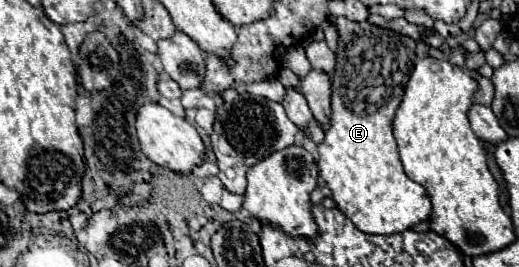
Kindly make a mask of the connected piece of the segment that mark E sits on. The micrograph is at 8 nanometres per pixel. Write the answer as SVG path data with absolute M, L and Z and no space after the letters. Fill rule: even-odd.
M333 18L339 32L337 66L331 76L331 128L325 132L325 140L319 144L319 178L331 188L333 200L339 210L353 220L353 224L367 234L395 234L413 228L415 224L429 220L431 200L421 184L413 182L399 160L397 142L393 138L393 116L399 108L405 86L413 72L417 40L397 34L393 30L375 26L371 22L353 22L349 18Z

